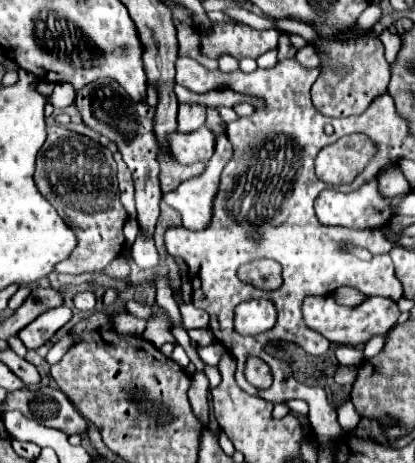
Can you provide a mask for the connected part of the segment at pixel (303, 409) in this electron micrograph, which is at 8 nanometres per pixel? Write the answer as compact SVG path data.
M288 400L288 402L286 402L286 406L288 406L292 412L296 412L296 414L302 414L307 421L307 429L310 431L311 425L308 421L308 404L306 404L306 402L302 402L302 400Z

